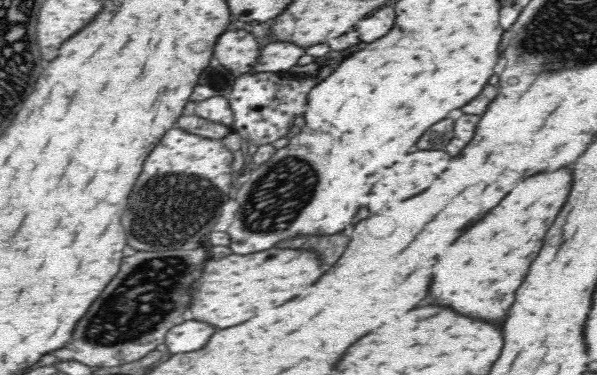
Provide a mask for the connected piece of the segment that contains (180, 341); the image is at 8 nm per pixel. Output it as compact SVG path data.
M185 321L181 325L175 325L167 333L167 347L171 353L189 353L203 349L205 343L209 343L209 337L215 333L215 327L203 321Z

